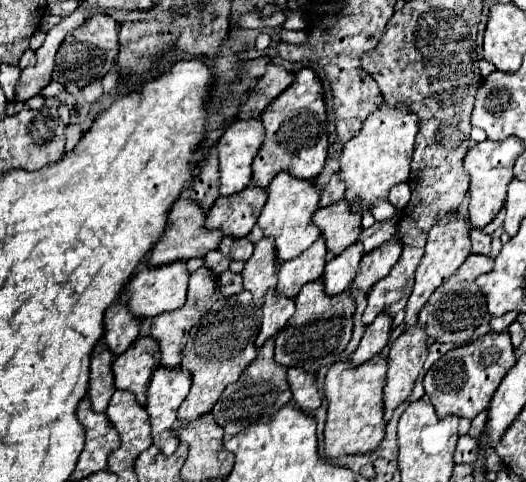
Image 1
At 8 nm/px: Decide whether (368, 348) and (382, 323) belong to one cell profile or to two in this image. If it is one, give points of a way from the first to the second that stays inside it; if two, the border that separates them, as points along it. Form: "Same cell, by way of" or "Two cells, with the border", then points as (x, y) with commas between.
Same cell, by way of (368, 334)

